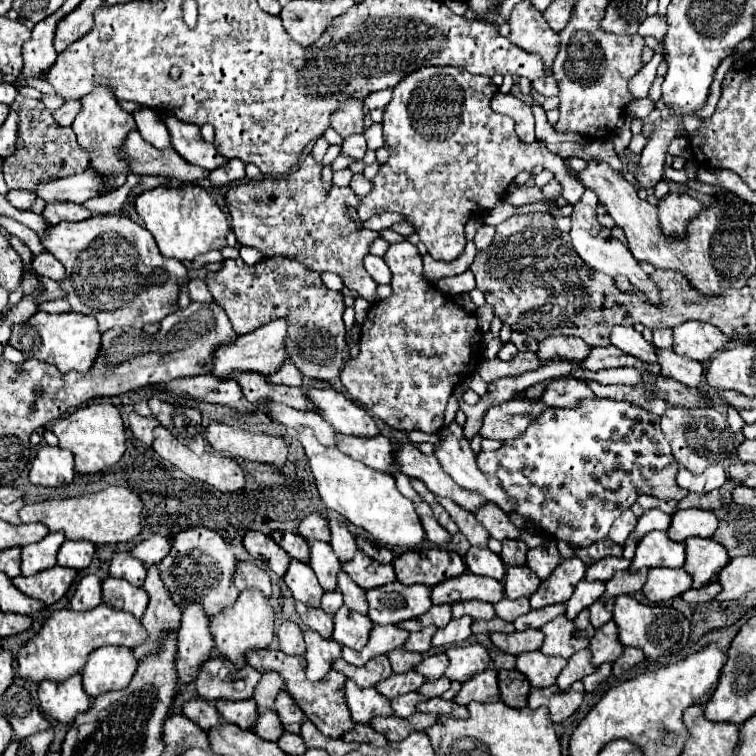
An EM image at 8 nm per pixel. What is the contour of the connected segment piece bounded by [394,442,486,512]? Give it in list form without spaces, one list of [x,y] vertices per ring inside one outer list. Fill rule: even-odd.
[[[394,442],[394,444],[396,444],[396,460],[400,464],[400,472],[404,472],[406,476],[422,480],[428,486],[428,490],[432,490],[434,494],[438,494],[442,498],[450,498],[452,502],[456,502],[458,506],[462,506],[468,512],[478,510],[478,506],[486,504],[486,500],[480,494],[462,490],[442,470],[442,466],[438,466],[438,458],[434,458],[434,454],[426,456],[412,444],[398,444],[398,442]]]

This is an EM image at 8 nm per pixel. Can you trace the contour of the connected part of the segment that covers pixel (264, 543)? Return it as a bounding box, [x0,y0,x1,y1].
[244,532,290,578]

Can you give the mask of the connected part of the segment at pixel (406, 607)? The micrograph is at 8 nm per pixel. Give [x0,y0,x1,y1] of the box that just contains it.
[366,582,430,624]

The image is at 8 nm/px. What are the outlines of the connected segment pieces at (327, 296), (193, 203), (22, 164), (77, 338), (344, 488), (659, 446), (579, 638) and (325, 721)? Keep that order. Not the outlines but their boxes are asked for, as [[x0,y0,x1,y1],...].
[[204,256,348,382],[136,184,230,260],[2,94,88,190],[10,312,102,372],[300,428,426,548],[478,398,672,548],[542,610,594,658],[246,648,354,738]]

